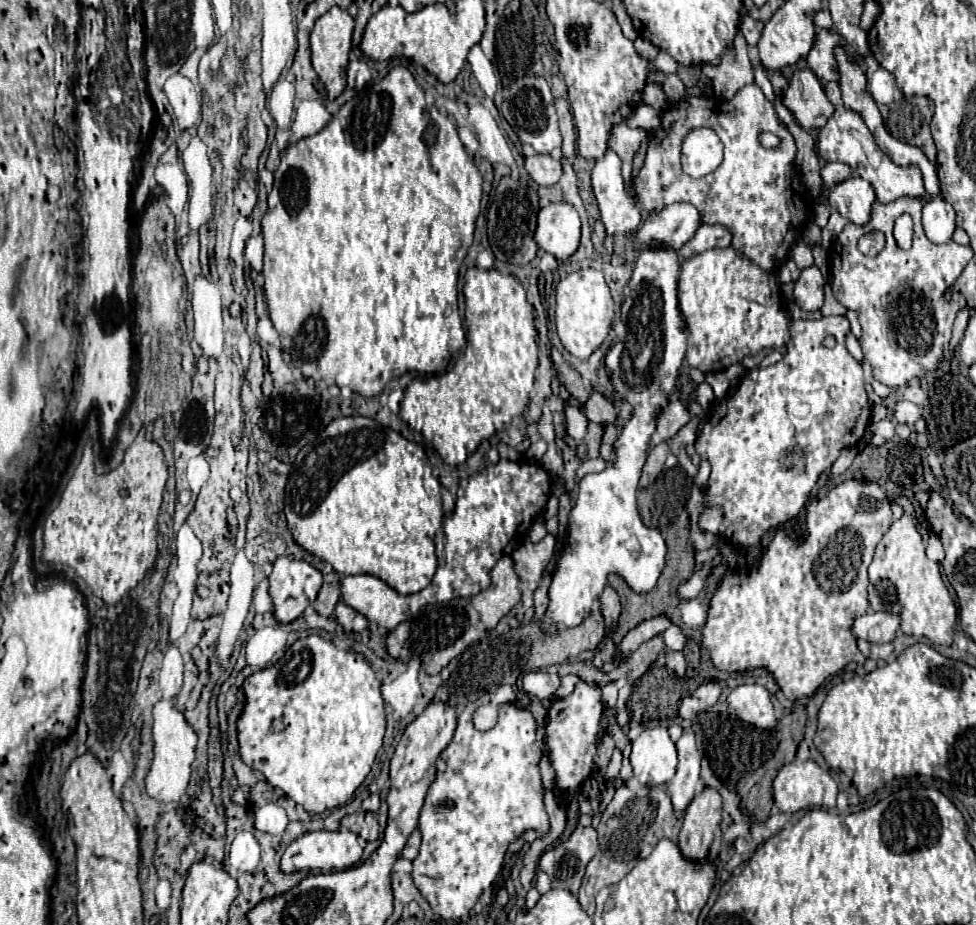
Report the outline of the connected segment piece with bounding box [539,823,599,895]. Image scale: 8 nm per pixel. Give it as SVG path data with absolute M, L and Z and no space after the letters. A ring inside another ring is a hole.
M577 823L573 835L565 843L559 843L541 855L539 869L549 875L553 887L577 895L585 867L597 853L597 847L597 831L591 825L581 827L581 823Z

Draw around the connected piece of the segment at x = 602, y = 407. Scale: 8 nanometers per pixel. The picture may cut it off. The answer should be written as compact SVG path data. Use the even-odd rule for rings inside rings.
M593 393L589 397L589 401L585 403L585 415L589 421L599 421L603 425L603 441L601 441L601 457L611 463L615 459L615 451L613 451L613 439L617 437L617 427L615 427L615 419L617 419L617 411L615 407L601 395L601 393Z

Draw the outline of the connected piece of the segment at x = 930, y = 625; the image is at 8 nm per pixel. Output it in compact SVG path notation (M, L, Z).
M905 513L895 521L877 545L873 563L869 565L869 601L875 611L899 613L903 633L927 637L937 645L951 645L957 607L941 579L939 565L925 555L925 545L915 529L913 515Z

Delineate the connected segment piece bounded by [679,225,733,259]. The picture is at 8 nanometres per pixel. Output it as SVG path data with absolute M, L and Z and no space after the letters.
M701 225L697 229L697 235L679 249L679 255L685 259L689 255L713 249L713 247L729 247L731 245L731 229L723 227L723 225Z

